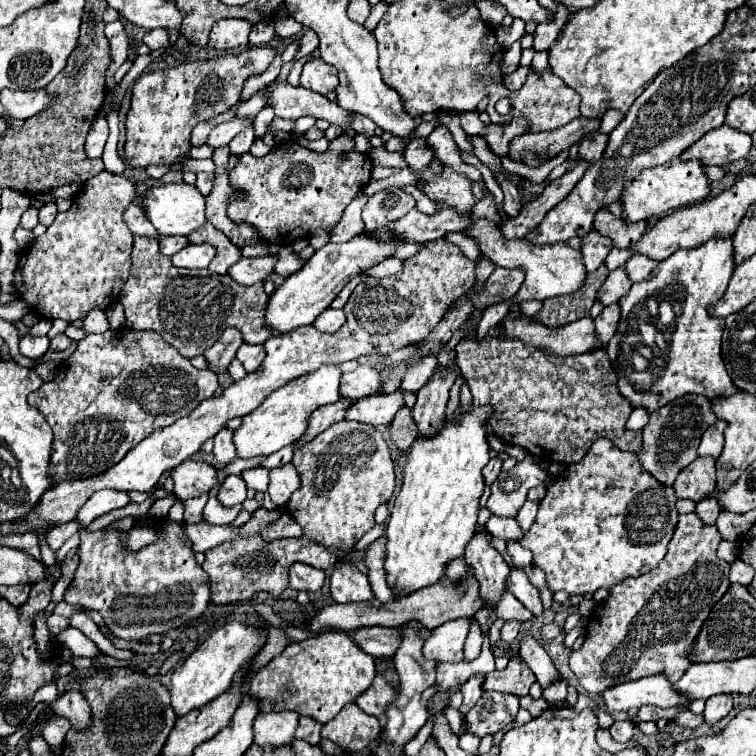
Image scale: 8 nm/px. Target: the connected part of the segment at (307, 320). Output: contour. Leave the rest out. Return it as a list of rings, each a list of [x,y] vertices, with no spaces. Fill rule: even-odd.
[[[362,232],[344,244],[326,244],[324,248],[316,250],[308,262],[304,262],[304,266],[302,266],[302,270],[298,270],[298,274],[290,274],[290,278],[286,278],[276,288],[276,292],[270,296],[268,310],[266,310],[266,326],[272,326],[280,334],[284,334],[298,326],[312,324],[318,318],[318,314],[324,312],[332,304],[332,300],[340,294],[340,290],[352,278],[360,276],[362,272],[380,264],[382,260],[392,258],[396,248],[400,248],[404,244],[406,244],[406,240],[402,236],[392,234],[392,236],[380,240],[378,236],[374,236],[370,232]]]

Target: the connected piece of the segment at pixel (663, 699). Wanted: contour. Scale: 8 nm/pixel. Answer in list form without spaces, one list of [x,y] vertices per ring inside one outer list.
[[[662,674],[610,686],[602,692],[602,700],[608,710],[618,710],[618,712],[630,710],[630,708],[640,708],[644,704],[654,704],[658,708],[690,704],[684,696],[680,696],[672,688],[668,678]]]

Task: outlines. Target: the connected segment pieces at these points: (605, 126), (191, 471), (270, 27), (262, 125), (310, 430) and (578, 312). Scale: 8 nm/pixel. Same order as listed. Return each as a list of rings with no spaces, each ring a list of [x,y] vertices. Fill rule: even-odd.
[[[609,109],[601,118],[599,130],[593,133],[588,133],[582,138],[592,137],[596,133],[609,134],[623,119],[624,114],[614,109]]]
[[[186,460],[172,470],[174,494],[180,500],[208,494],[218,484],[218,470],[206,462]]]
[[[267,21],[254,26],[249,34],[249,43],[254,46],[265,45],[275,37],[273,21]]]
[[[264,106],[259,111],[254,120],[254,129],[257,139],[262,139],[265,136],[266,130],[274,117],[274,109],[271,106]]]
[[[340,398],[340,400],[334,402],[334,404],[328,404],[328,406],[322,406],[322,408],[318,408],[318,410],[314,410],[314,414],[312,414],[310,420],[308,420],[306,432],[302,434],[302,438],[300,438],[298,442],[292,442],[292,446],[298,450],[298,448],[306,446],[308,442],[312,442],[320,432],[324,432],[324,430],[326,430],[328,426],[332,426],[334,422],[344,420],[344,412],[346,412],[346,408],[348,408],[350,404],[352,404],[352,400]]]
[[[602,264],[598,270],[594,270],[586,276],[586,284],[576,294],[556,296],[556,298],[544,300],[544,306],[536,314],[536,318],[546,326],[556,328],[560,324],[588,316],[606,276],[608,276],[608,268]]]

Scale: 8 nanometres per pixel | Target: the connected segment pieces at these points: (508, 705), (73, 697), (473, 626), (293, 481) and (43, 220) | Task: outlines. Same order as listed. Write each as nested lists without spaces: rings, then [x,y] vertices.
[[[486,690],[470,714],[464,716],[466,728],[480,738],[486,734],[496,734],[516,718],[518,708],[518,696]]]
[[[70,690],[64,696],[60,696],[56,702],[52,702],[54,714],[62,714],[70,720],[70,726],[74,730],[88,730],[90,728],[90,704],[80,694],[80,690]]]
[[[468,618],[470,622],[470,632],[468,632],[468,638],[466,638],[466,644],[464,644],[464,658],[466,660],[474,660],[478,658],[480,654],[480,648],[482,648],[482,630],[480,630],[480,624],[476,622],[476,618]]]
[[[286,464],[270,470],[268,494],[276,506],[284,506],[290,494],[298,490],[298,486],[302,486],[302,482],[298,482],[298,472],[294,470],[294,464]]]
[[[48,202],[48,204],[44,204],[44,206],[40,208],[40,224],[44,224],[44,226],[50,226],[50,224],[54,222],[56,214],[58,214],[58,210],[56,210],[56,204],[54,204],[54,202]]]

